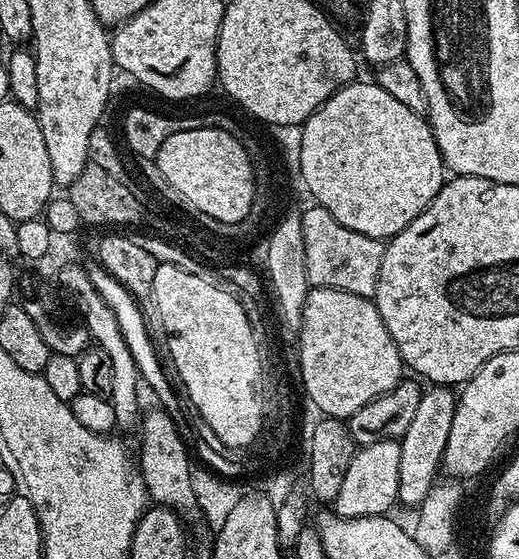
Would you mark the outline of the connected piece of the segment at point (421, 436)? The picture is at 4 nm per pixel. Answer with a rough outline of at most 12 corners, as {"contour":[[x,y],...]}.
{"contour":[[421,392],[398,438],[398,501],[419,507],[438,481],[457,394]]}

